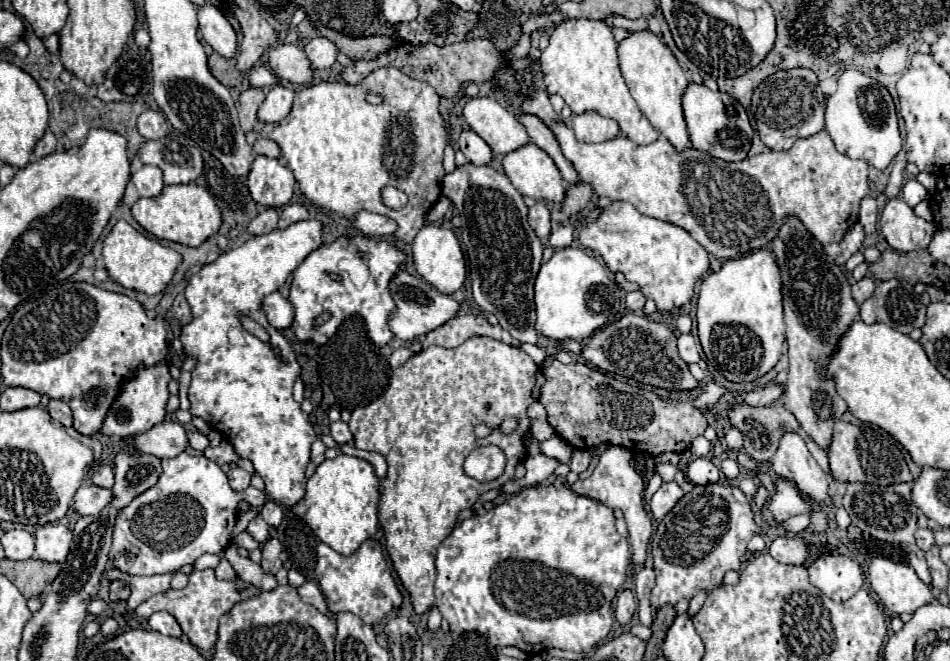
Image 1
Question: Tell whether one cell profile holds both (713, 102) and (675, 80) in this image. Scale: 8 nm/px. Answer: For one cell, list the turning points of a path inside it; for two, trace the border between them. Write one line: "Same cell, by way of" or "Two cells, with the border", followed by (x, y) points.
Two cells, with the border (690, 82), (686, 89), (684, 89), (681, 98), (684, 119), (686, 120), (686, 125), (689, 133), (690, 145)

